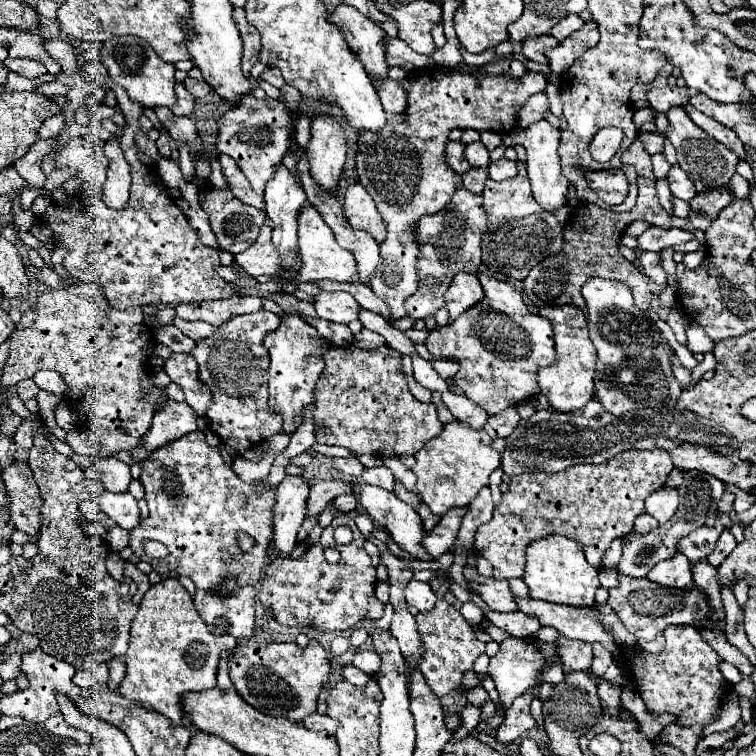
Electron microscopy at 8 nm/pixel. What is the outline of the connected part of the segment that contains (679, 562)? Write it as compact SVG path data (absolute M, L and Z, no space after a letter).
M677 554L675 558L669 558L667 562L659 562L659 566L655 566L647 578L657 582L659 586L681 588L681 590L693 588L691 564L683 554Z

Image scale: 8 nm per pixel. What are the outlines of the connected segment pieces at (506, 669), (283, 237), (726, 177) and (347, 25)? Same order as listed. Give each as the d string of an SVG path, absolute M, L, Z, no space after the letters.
M533 636L531 638L507 638L505 642L501 642L499 652L489 662L489 674L495 680L495 686L499 690L499 696L505 708L511 706L511 702L519 694L523 694L527 688L539 682L541 666L545 666L545 658L553 654L557 654L557 644L545 644Z
M283 164L275 166L275 172L265 186L265 210L275 224L273 244L285 264L295 262L297 258L297 214L305 202L303 188L295 182L289 168Z
M673 106L671 110L665 112L665 116L669 120L669 128L667 128L665 136L675 146L679 166L695 182L697 192L725 186L731 180L731 176L735 174L735 168L739 164L739 156L735 152L731 152L727 146L723 146L721 142L717 142L715 138L703 134L703 130L699 130L699 126L695 126L691 122L691 118L687 118L687 112L683 108Z
M339 4L329 20L341 28L349 48L363 62L365 70L377 78L387 78L389 66L385 62L385 50L381 46L383 38L387 36L385 30L347 4Z

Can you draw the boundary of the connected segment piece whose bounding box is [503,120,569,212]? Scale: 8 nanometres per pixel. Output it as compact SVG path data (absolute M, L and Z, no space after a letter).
M539 120L525 130L507 132L507 136L503 136L503 142L507 146L515 146L515 144L525 146L525 150L527 150L527 176L531 180L533 198L549 212L567 204L565 194L567 194L567 188L569 188L569 180L561 174L561 164L559 164L561 158L559 158L559 152L557 152L559 140L561 140L561 130L553 128L547 120Z

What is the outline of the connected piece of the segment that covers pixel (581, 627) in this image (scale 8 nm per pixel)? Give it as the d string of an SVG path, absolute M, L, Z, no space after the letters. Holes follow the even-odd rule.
M511 578L509 580L509 588L513 592L513 598L517 602L517 610L531 616L531 618L537 618L541 622L541 626L551 626L555 630L559 630L561 636L565 638L571 638L571 640L583 640L583 642L601 642L603 646L607 646L607 650L617 650L619 644L605 632L605 628L601 626L601 622L597 622L597 610L595 608L583 608L583 610L575 610L571 606L563 606L563 604L551 604L551 602L539 602L539 600L533 600L529 598L527 590L525 590L525 584L517 578ZM589 612L595 612L595 616L589 616Z

